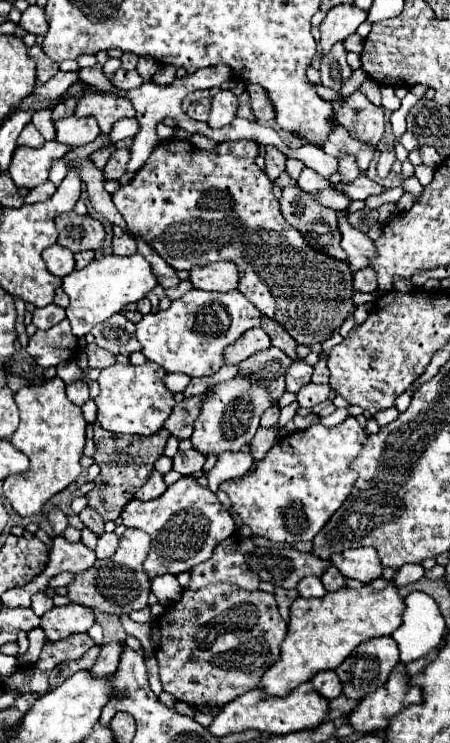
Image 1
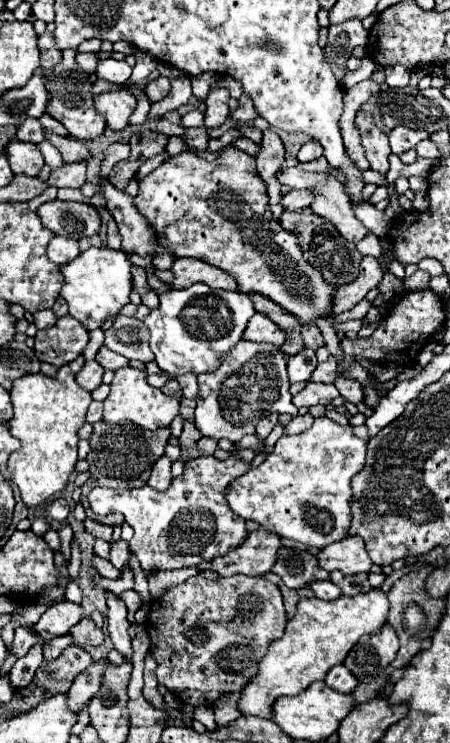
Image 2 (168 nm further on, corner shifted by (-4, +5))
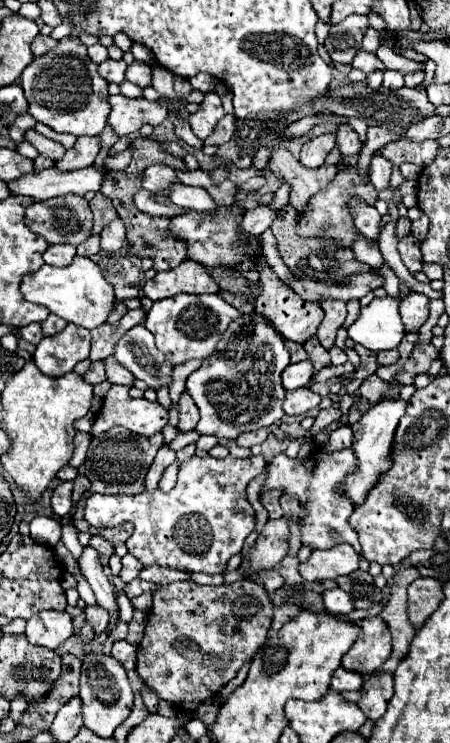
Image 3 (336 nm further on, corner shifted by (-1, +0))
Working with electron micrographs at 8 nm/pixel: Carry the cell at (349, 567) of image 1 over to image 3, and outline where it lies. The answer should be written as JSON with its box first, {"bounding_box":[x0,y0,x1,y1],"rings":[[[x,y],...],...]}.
{"bounding_box":[298,544,360,582],"rings":[[[338,544],[328,550],[312,550],[306,562],[300,562],[298,572],[306,582],[338,578],[358,568],[360,556],[348,544]]]}

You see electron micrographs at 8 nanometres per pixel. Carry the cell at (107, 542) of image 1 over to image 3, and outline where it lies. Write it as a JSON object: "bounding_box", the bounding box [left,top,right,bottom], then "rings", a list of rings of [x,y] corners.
{"bounding_box":[119,554,144,583],"rings":[[[126,554],[126,556],[122,558],[122,570],[119,576],[123,582],[129,583],[131,580],[138,577],[142,568],[144,568],[144,566],[140,564],[138,558],[134,558],[132,554]]]}

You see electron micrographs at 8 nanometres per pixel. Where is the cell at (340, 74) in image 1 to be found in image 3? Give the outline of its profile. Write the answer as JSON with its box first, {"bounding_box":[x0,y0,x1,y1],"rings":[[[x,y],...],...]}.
{"bounding_box":[324,14,370,64],"rings":[[[360,14],[348,16],[346,20],[332,24],[328,38],[324,42],[330,58],[340,64],[352,64],[354,56],[362,48],[362,38],[368,28],[370,28],[368,16]]]}

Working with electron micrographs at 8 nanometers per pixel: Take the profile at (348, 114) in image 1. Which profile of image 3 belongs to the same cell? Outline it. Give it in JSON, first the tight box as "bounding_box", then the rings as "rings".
{"bounding_box":[370,154,392,192],"rings":[[[378,154],[372,156],[370,162],[370,180],[374,188],[380,192],[390,186],[390,176],[392,176],[392,164],[386,158],[380,158]]]}

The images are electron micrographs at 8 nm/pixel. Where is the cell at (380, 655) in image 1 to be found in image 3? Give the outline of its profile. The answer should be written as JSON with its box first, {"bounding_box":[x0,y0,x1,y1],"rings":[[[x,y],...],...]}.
{"bounding_box":[342,616,392,676],"rings":[[[366,616],[352,624],[360,628],[360,634],[352,648],[344,654],[342,666],[346,670],[370,676],[380,670],[392,652],[388,626],[380,616]]]}

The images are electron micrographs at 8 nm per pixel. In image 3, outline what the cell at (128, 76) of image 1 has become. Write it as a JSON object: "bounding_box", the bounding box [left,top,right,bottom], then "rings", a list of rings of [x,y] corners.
{"bounding_box":[98,60,126,84],"rings":[[[104,60],[98,66],[98,72],[102,78],[106,78],[108,82],[116,82],[120,84],[124,80],[124,70],[126,70],[126,62],[124,60]]]}

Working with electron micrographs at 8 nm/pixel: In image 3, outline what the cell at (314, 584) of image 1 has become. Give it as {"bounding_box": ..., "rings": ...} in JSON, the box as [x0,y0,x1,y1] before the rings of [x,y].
{"bounding_box":[324,588,356,614],"rings":[[[340,588],[324,592],[324,604],[326,604],[326,610],[334,614],[350,614],[356,610],[352,606],[352,598],[348,598],[348,594]]]}

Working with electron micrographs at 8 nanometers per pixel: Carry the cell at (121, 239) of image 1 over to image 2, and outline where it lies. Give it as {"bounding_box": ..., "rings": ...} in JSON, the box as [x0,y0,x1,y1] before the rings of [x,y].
{"bounding_box":[107,219,121,249],"rings":[[[111,219],[107,223],[107,245],[111,249],[121,249],[121,235],[119,235],[119,229],[117,229],[115,219]]]}

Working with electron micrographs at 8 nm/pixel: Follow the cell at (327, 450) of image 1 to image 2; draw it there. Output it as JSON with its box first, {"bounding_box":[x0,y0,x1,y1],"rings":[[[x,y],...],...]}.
{"bounding_box":[227,417,367,549],"rings":[[[319,417],[315,419],[313,427],[305,433],[283,435],[259,467],[247,471],[245,475],[233,481],[227,501],[239,517],[255,521],[263,529],[277,533],[279,537],[293,539],[307,547],[319,547],[319,549],[327,547],[347,537],[347,529],[351,523],[349,501],[353,495],[351,477],[363,469],[365,451],[367,451],[367,441],[357,437],[351,425],[339,425],[329,417]]]}

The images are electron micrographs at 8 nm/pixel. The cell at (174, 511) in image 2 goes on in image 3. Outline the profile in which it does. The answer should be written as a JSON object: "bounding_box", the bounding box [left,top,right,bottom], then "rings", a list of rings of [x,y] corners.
{"bounding_box":[86,456,266,574],"rings":[[[192,456],[180,464],[176,486],[168,494],[158,488],[138,496],[92,494],[86,500],[86,520],[96,528],[132,522],[134,534],[126,546],[144,566],[160,564],[190,572],[222,574],[228,560],[242,550],[244,540],[254,530],[254,508],[246,498],[246,486],[264,466],[266,460],[262,456],[246,460],[234,456]]]}

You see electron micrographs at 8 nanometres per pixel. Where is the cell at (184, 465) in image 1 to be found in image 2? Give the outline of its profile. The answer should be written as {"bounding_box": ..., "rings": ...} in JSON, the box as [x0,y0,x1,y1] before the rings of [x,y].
{"bounding_box":[197,437,217,457],"rings":[[[201,437],[197,441],[197,451],[201,453],[201,457],[207,457],[207,455],[213,455],[213,451],[217,449],[217,439],[209,439],[209,437]]]}

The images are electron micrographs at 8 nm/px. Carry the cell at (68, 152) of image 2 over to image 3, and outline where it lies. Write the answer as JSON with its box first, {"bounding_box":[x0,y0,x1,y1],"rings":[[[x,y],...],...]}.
{"bounding_box":[26,128,64,162],"rings":[[[34,128],[32,130],[26,130],[26,140],[42,154],[42,156],[48,156],[48,158],[52,158],[54,162],[56,160],[60,160],[62,156],[64,156],[64,146],[62,144],[58,144],[58,142],[54,142],[54,140],[48,140],[48,138],[44,138],[40,132],[36,132]]]}

